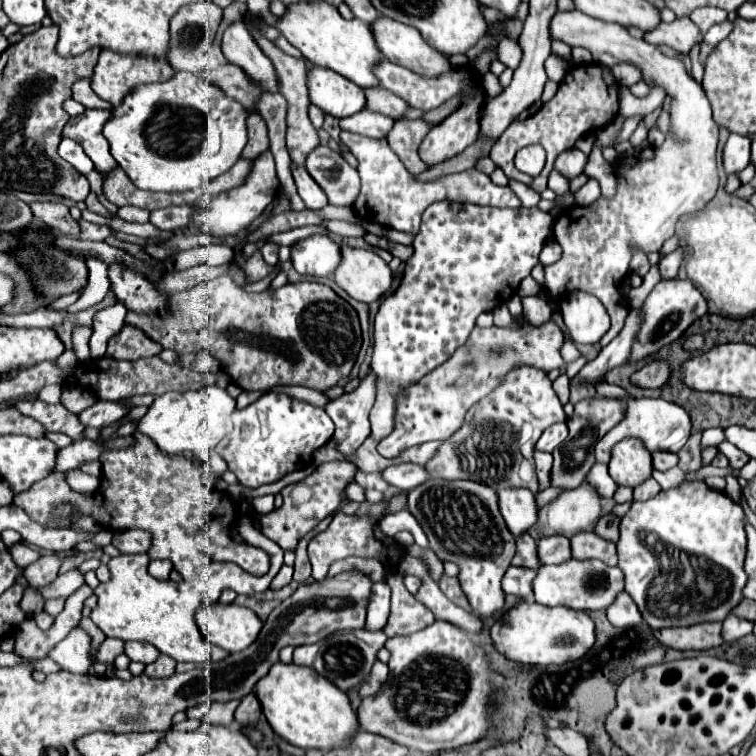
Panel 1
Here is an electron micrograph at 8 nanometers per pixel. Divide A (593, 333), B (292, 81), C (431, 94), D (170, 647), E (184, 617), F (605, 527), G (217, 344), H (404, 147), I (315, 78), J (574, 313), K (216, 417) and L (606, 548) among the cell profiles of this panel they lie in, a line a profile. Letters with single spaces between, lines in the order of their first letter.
A J
B
C
D E
F
G
H
I
K
L

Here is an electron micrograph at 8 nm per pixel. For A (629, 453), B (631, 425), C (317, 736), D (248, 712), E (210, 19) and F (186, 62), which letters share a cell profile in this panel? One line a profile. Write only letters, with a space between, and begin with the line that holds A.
A
B
C
D
E F

